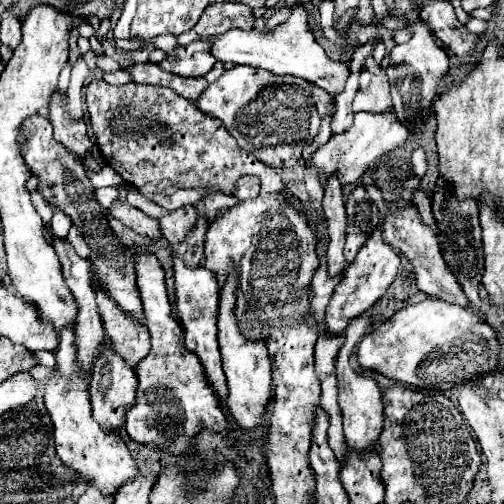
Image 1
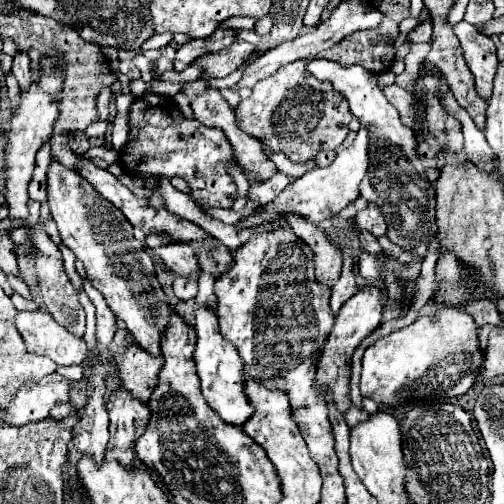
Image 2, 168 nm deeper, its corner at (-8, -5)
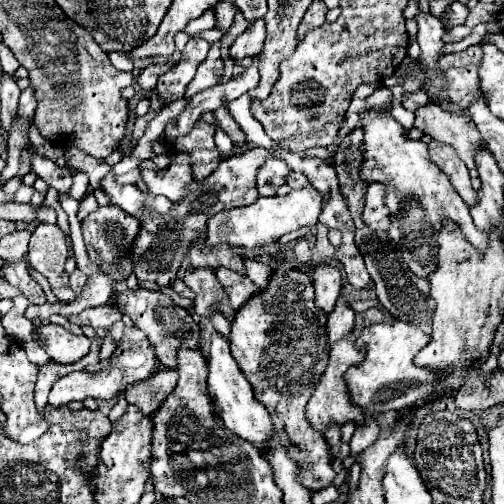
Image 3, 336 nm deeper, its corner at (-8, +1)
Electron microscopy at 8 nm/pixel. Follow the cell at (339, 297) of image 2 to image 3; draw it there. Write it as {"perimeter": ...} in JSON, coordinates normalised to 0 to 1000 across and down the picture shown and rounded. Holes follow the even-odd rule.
{"perimeter":[[[675,587],[663,615],[651,623],[651,671],[655,683],[675,675],[675,667],[687,667],[702,651],[702,615],[694,611],[687,587]]]}

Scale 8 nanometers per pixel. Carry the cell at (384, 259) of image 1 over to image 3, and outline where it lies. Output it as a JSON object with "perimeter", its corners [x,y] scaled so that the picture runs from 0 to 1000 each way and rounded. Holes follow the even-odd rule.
{"perimeter":[[[702,659],[687,663],[683,671],[675,671],[671,679],[659,683],[655,710],[651,710],[651,726],[647,726],[647,734],[639,738],[639,746],[635,746],[627,770],[623,770],[623,782],[619,782],[619,790],[611,794],[611,806],[607,806],[611,837],[615,837],[631,857],[643,857],[655,837],[671,837],[671,841],[683,841],[683,837],[690,837],[690,833],[710,837],[710,841],[722,837],[722,817],[718,817],[714,806],[698,802],[698,790],[694,790],[694,778],[690,778],[690,762],[687,762],[687,754],[683,754],[687,738],[690,738],[698,726],[710,726],[710,722],[722,714],[722,702],[726,702],[726,698],[706,687],[706,663],[702,663]]]}

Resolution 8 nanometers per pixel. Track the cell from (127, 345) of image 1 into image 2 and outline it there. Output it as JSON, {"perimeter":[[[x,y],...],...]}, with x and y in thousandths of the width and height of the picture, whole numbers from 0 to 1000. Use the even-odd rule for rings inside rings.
{"perimeter":[[[234,655],[226,675],[214,683],[214,698],[234,722],[246,770],[270,794],[290,802],[302,774],[310,770],[310,750],[317,742],[317,726],[325,726],[325,710],[298,706],[290,694],[274,687],[246,694],[246,671],[250,671],[250,659]]]}

